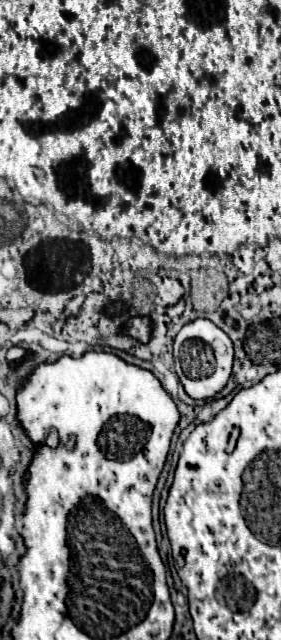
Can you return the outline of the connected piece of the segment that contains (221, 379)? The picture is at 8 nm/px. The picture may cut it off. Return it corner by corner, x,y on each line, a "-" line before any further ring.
197,318
191,324
185,324
181,328
179,336
175,338
173,348
179,352
175,372
177,372
185,392
193,400
209,400
225,388
225,384
231,378
233,342
219,326
215,326
207,318

